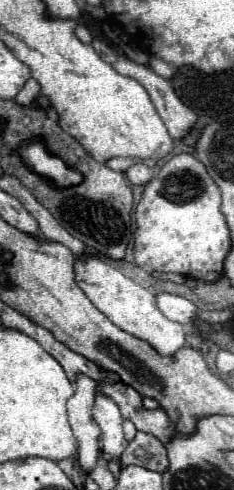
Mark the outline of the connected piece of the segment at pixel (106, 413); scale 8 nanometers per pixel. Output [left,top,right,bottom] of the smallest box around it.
[93,395,127,461]

